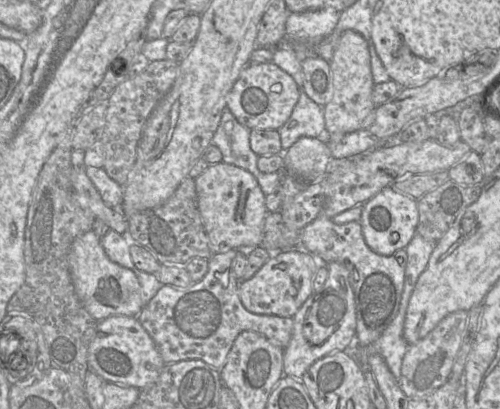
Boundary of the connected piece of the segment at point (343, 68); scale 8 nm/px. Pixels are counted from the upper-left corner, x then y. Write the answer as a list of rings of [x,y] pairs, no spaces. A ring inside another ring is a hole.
[[[345,30],[336,42],[329,65],[334,93],[331,101],[323,107],[326,138],[329,141],[340,141],[344,135],[360,129],[376,108],[372,100],[375,83],[371,71],[371,57],[365,38],[354,30]]]

